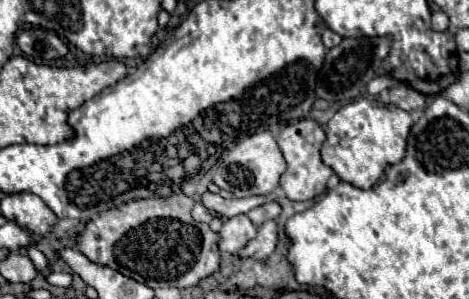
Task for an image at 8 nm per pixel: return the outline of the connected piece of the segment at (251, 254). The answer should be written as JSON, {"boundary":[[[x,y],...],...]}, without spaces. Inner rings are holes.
{"boundary":[[[271,220],[271,222],[265,222],[263,226],[259,226],[257,236],[251,242],[247,242],[247,246],[243,250],[239,250],[237,258],[263,260],[275,250],[275,244],[277,244],[277,224]]]}

